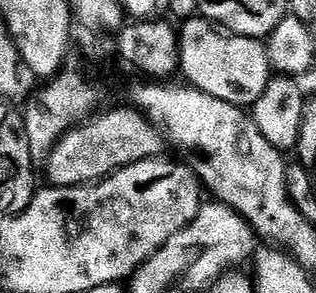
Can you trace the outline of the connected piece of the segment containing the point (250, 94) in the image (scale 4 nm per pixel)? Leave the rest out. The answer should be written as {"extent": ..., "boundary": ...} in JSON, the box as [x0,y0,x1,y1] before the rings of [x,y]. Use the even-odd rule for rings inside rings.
{"extent":[179,17,273,109],"boundary":[[[192,17],[182,24],[179,66],[190,86],[244,109],[254,108],[273,78],[266,42],[230,34],[202,17]]]}

